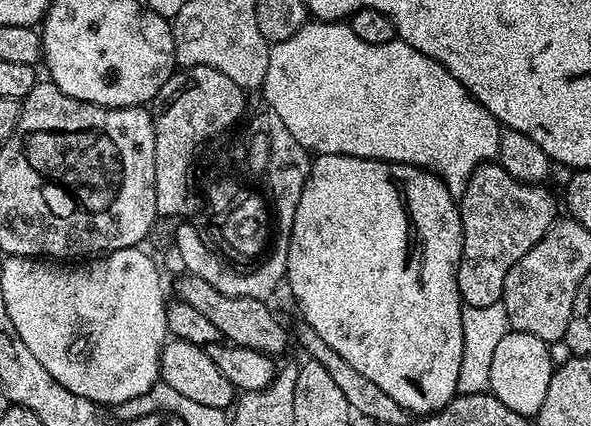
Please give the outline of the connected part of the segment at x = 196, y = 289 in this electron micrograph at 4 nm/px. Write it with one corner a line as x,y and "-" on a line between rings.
185,273
177,276
178,295
177,302
192,305
192,309
199,311
216,329
220,329
222,339
229,341
236,347
256,349
260,353
271,357
278,354
286,347
286,331
278,324
278,319
266,308
267,304
261,299
248,299
246,297
232,297
212,289
204,277

